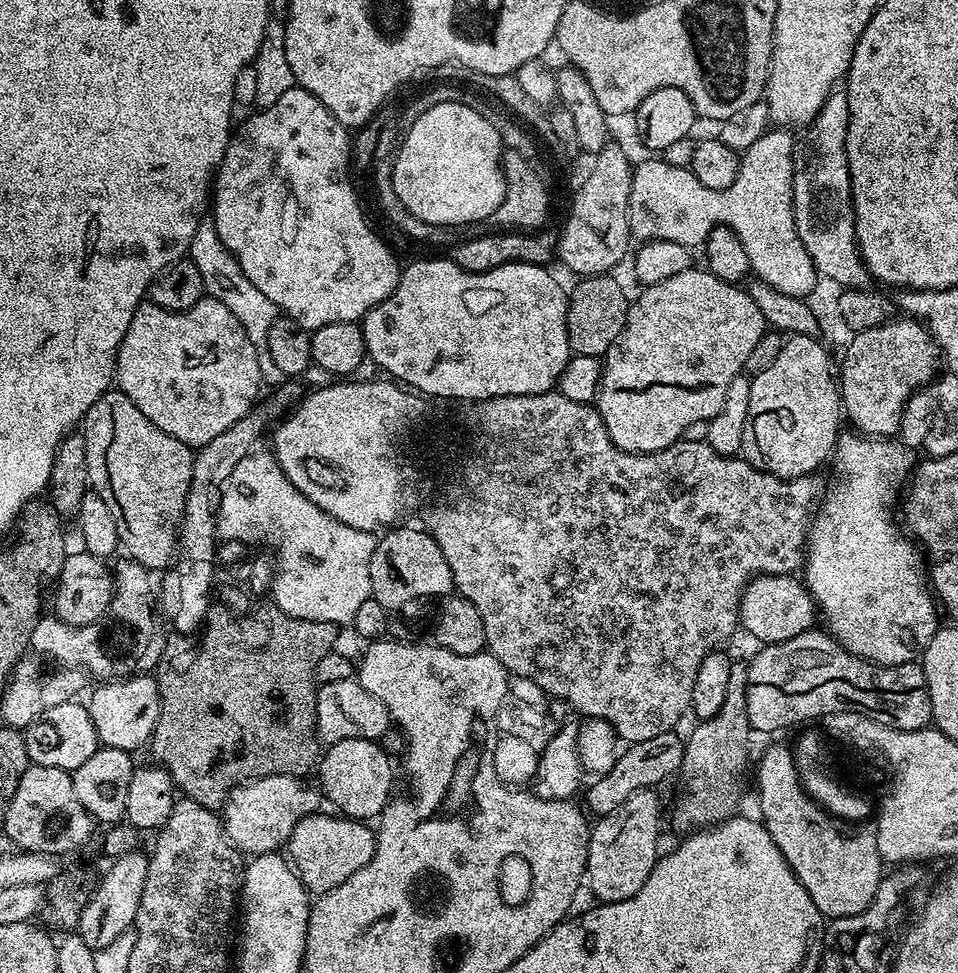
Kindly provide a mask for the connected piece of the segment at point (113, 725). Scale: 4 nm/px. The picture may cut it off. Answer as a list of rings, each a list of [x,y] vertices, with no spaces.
[[[152,674],[130,676],[127,680],[109,680],[101,683],[100,688],[89,700],[86,707],[90,718],[94,718],[94,728],[101,745],[117,748],[123,752],[135,753],[149,743],[152,732],[160,717],[160,685]]]

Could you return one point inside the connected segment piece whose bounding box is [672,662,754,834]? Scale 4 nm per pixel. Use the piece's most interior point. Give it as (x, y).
(715, 753)

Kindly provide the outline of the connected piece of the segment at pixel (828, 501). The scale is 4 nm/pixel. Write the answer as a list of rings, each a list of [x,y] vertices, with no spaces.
[[[855,430],[841,431],[836,438],[834,453],[836,481],[827,485],[808,530],[802,583],[816,601],[822,620],[828,623],[828,635],[847,652],[861,656],[871,664],[913,663],[923,653],[930,638],[934,638],[938,627],[938,600],[930,587],[921,549],[905,535],[897,521],[897,525],[892,521],[892,512],[888,509],[888,504],[895,500],[897,503],[913,471],[911,455],[913,453],[899,439],[877,438]]]

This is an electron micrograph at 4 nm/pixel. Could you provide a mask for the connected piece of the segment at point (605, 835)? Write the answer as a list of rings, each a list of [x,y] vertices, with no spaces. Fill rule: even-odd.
[[[652,790],[630,794],[630,798],[626,798],[626,802],[622,802],[622,806],[618,806],[618,810],[599,817],[591,825],[588,833],[586,884],[587,887],[592,887],[597,901],[606,904],[622,902],[626,898],[638,894],[638,890],[642,890],[642,882],[646,882],[646,878],[650,878],[650,870],[654,870],[658,859],[656,847],[660,844],[660,800],[655,796],[656,794]]]

